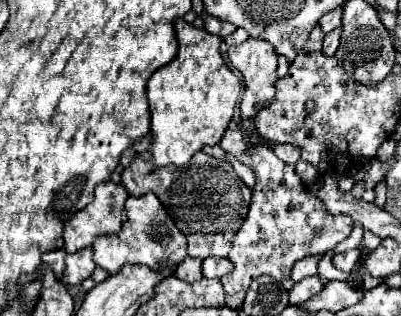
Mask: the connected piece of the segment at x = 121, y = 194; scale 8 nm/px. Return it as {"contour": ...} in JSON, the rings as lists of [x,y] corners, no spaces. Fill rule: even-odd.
{"contour":[[[104,181],[96,185],[94,201],[78,211],[64,229],[66,253],[76,253],[94,243],[94,237],[106,233],[120,233],[122,229],[122,207],[128,197],[128,191],[122,183]]]}

